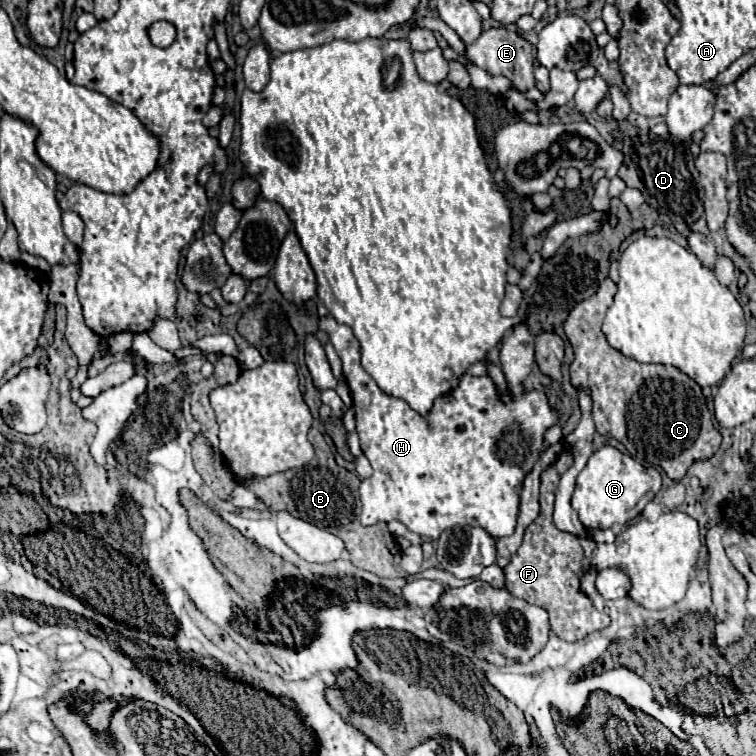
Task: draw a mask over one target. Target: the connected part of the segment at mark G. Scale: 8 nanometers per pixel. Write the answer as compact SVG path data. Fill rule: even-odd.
M603 446L587 460L585 468L577 476L571 506L577 512L585 528L611 528L613 524L627 524L637 518L645 504L661 490L661 474L655 468L645 468L631 456L619 452L613 446Z

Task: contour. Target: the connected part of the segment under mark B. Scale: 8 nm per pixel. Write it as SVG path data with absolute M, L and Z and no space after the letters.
M309 434L309 440L315 448L315 458L295 470L287 470L283 474L271 474L267 478L249 478L247 482L239 482L233 474L231 478L251 490L271 512L285 510L295 518L303 518L345 542L345 548L351 556L351 564L377 574L379 578L407 578L401 568L401 550L397 548L387 524L363 526L357 518L357 500L359 500L359 476L351 474L349 470L337 466L323 434Z

